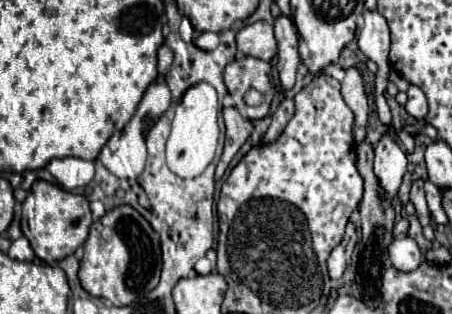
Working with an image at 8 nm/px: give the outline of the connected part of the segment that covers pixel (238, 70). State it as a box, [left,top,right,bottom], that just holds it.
[224,57,274,119]

